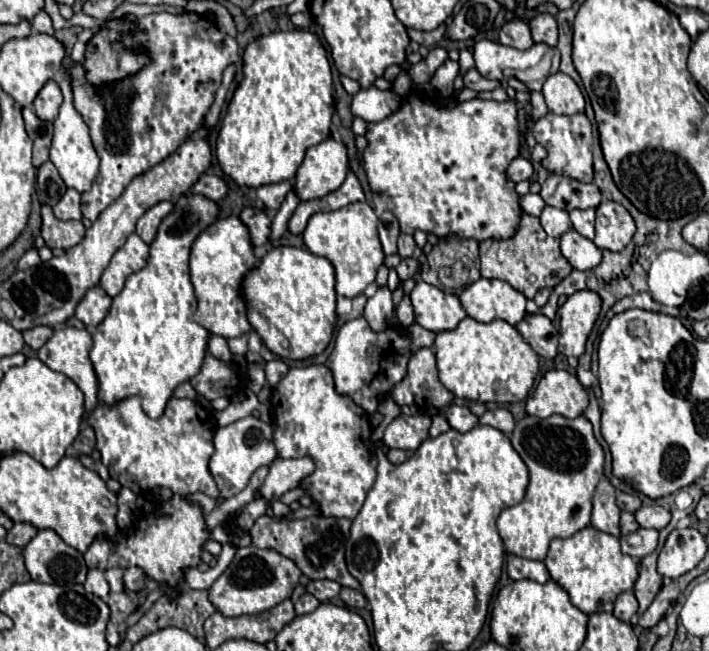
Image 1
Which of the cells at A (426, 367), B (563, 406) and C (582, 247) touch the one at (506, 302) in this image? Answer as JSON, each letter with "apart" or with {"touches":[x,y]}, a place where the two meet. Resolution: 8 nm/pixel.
{"A":"apart","B":"apart","C":"apart"}

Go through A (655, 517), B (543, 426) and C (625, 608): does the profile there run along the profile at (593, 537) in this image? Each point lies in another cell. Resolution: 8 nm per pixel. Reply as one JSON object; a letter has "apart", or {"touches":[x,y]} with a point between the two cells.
{"A":"apart","B":{"touches":[563,538]},"C":{"touches":[617,597]}}

